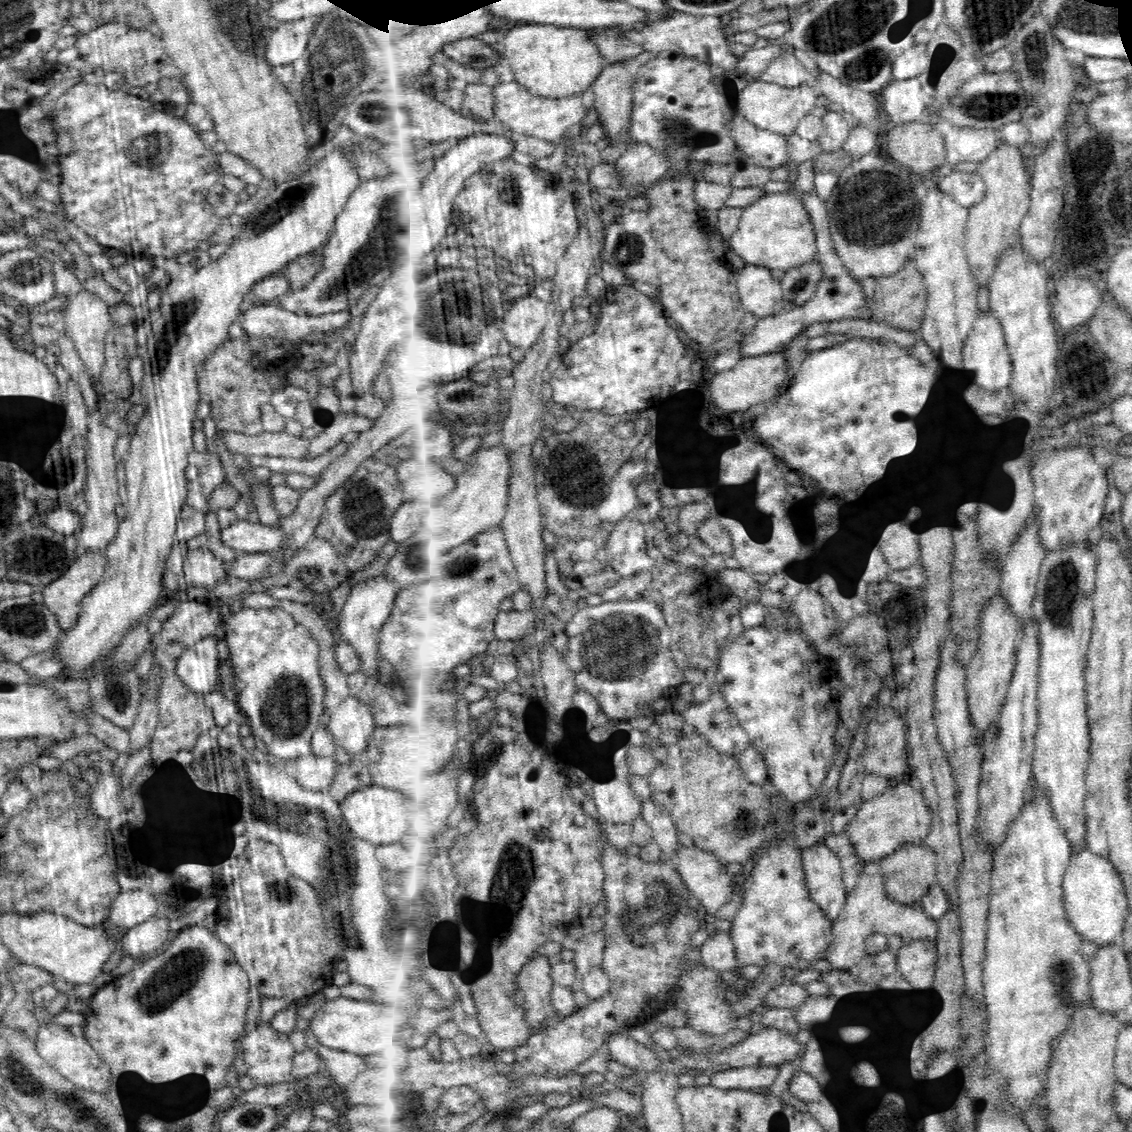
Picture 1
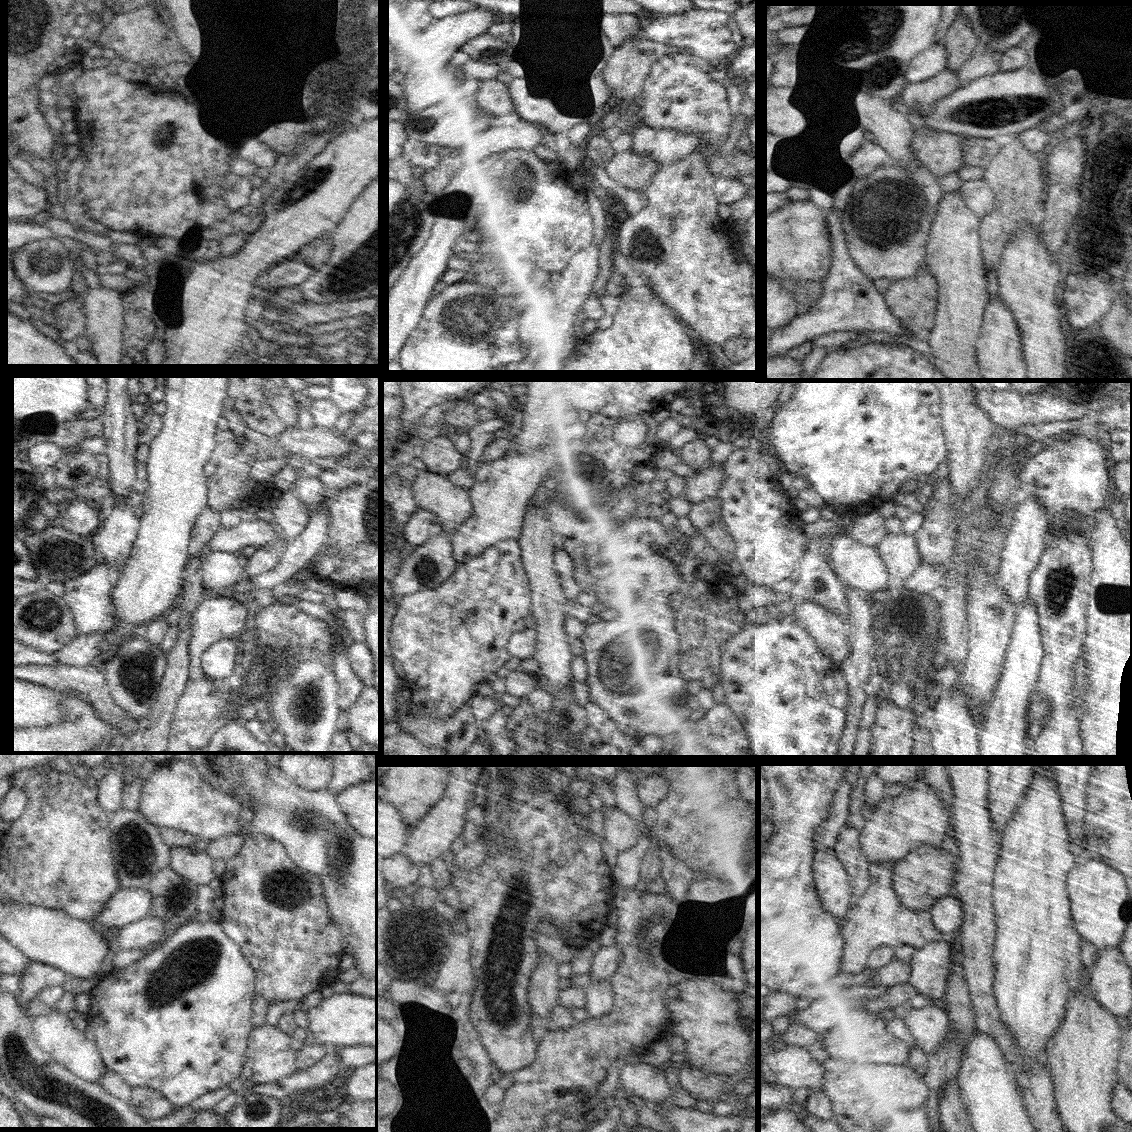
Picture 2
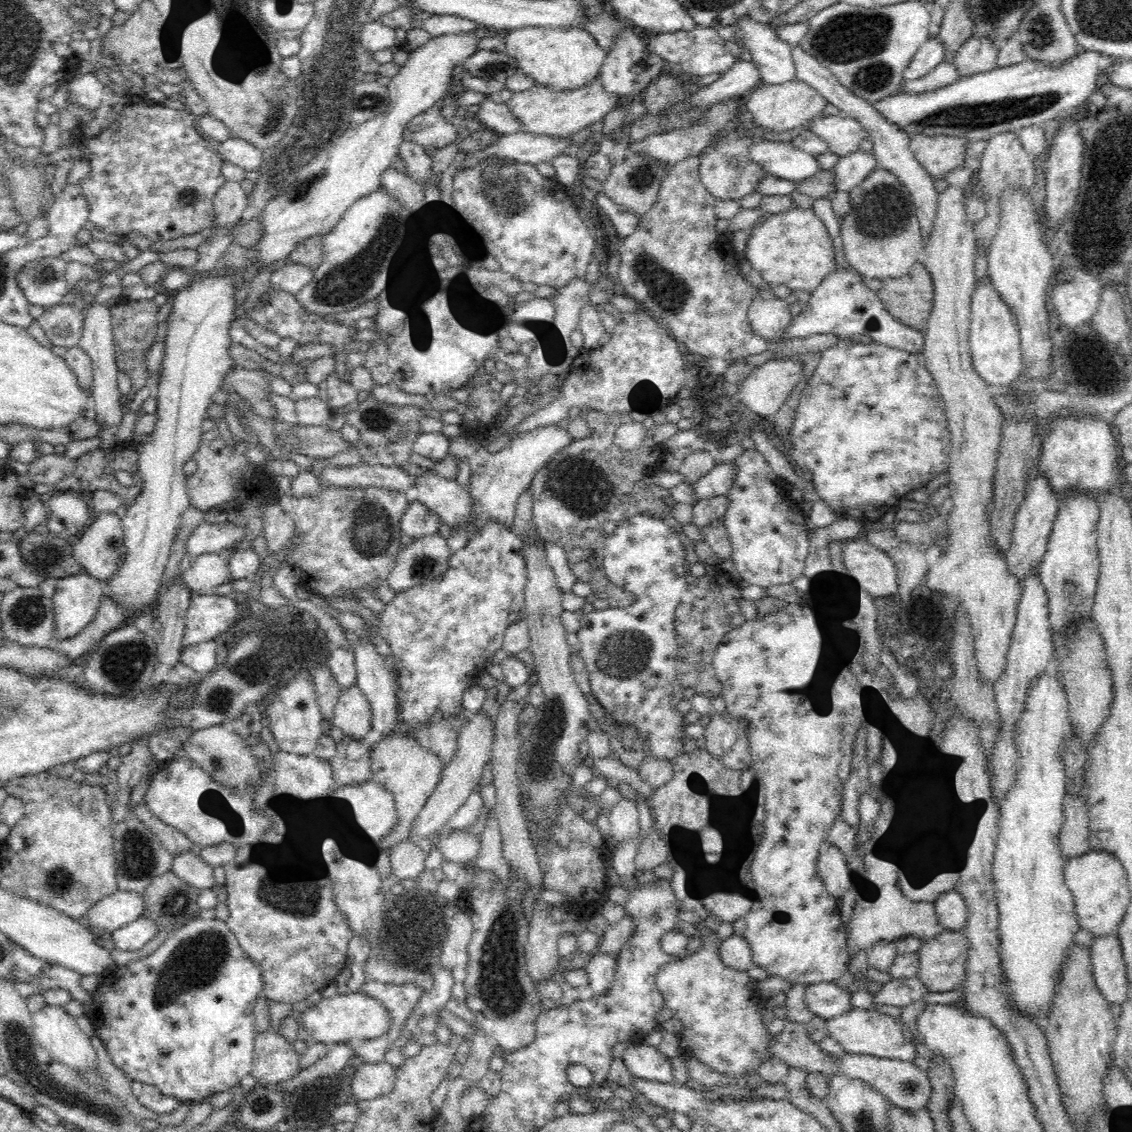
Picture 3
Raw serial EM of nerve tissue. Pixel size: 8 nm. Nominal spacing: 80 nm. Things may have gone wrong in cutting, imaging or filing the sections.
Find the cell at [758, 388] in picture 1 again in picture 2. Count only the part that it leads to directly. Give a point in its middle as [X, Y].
[756, 387]

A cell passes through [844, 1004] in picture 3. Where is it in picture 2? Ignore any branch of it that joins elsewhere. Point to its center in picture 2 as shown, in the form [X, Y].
[822, 1015]

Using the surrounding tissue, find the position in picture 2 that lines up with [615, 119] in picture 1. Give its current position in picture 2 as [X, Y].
[623, 111]

